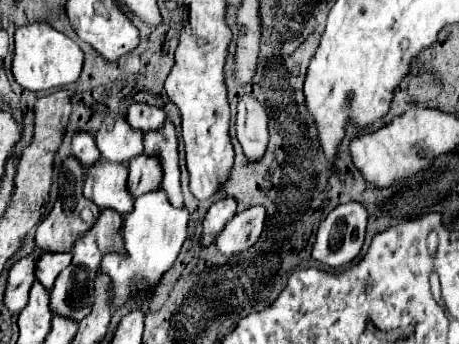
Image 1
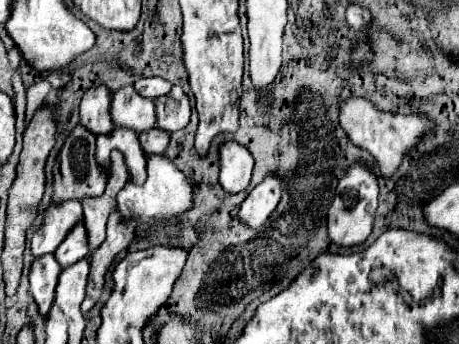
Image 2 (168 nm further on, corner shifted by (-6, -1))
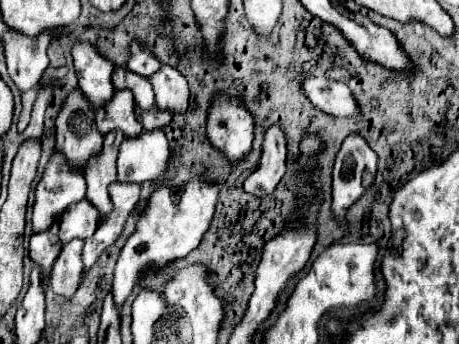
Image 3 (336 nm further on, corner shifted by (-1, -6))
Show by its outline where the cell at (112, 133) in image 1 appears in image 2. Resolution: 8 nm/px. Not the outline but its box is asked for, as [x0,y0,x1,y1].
[111,85,157,131]

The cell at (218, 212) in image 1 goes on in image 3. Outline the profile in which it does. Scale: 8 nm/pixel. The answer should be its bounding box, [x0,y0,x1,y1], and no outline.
[208,96,254,164]

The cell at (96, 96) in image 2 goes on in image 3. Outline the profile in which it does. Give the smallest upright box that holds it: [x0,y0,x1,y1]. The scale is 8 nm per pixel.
[74,44,114,110]

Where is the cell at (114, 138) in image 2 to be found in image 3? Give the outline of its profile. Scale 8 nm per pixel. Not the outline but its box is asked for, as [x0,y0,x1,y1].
[96,90,144,138]

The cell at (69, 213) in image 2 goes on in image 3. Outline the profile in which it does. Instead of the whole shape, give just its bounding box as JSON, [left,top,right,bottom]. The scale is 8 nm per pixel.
[32,152,84,234]

